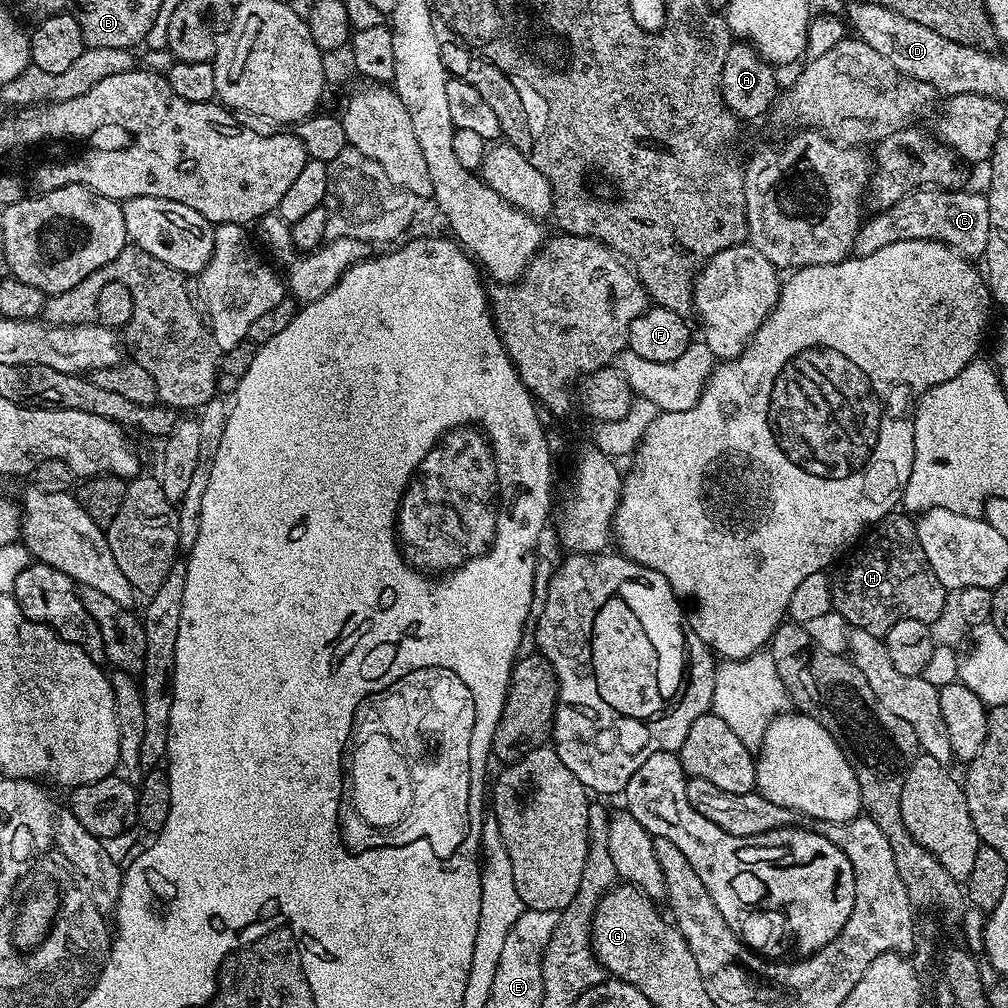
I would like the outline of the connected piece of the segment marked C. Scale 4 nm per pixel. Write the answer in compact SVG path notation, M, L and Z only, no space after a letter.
M917 188L906 194L894 206L879 209L861 223L856 243L855 255L874 254L882 246L899 240L940 240L949 248L956 249L961 256L969 258L983 257L990 242L990 206L983 191L946 190L945 188Z

